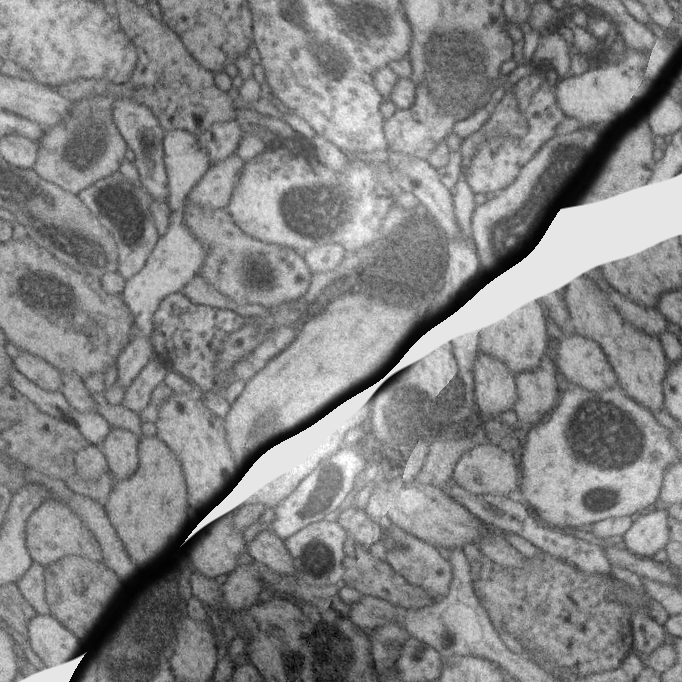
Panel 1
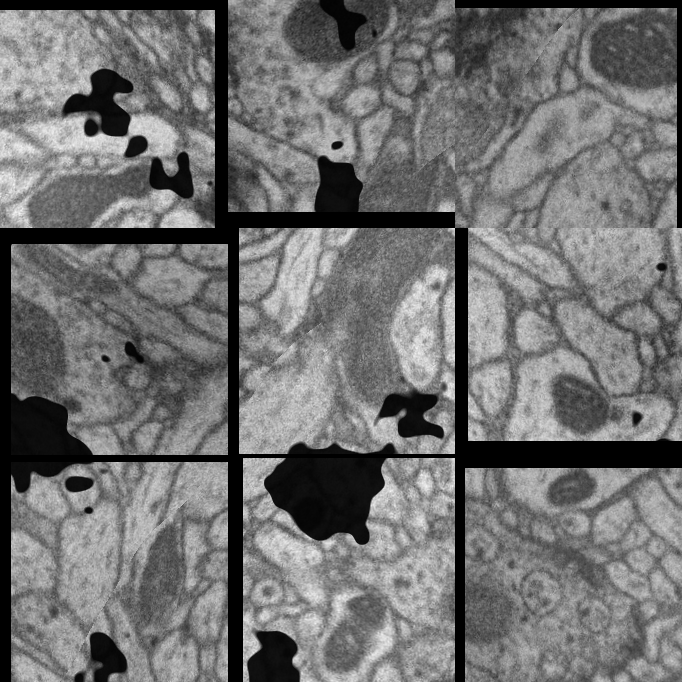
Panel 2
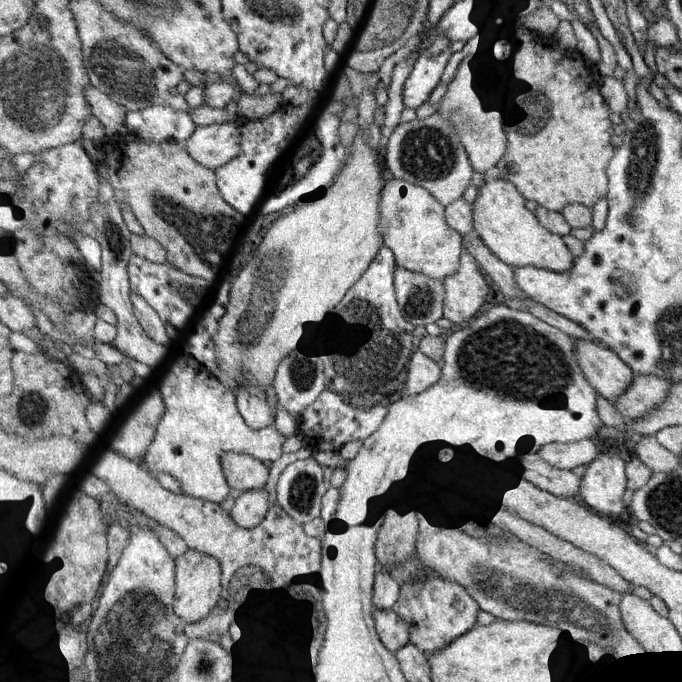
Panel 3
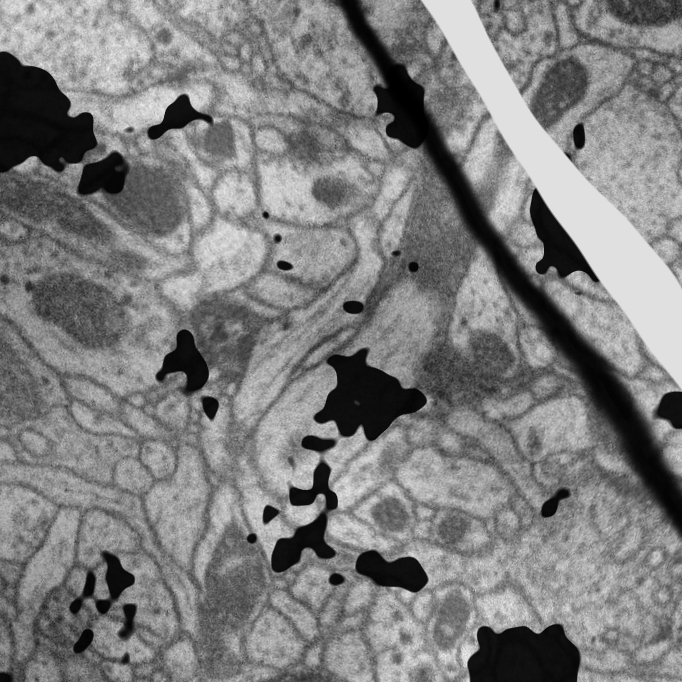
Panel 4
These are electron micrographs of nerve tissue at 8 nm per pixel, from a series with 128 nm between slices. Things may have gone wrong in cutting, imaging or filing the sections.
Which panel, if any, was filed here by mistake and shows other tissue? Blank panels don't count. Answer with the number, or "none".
none

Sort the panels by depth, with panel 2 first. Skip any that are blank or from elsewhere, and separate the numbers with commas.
2, 4, 1, 3

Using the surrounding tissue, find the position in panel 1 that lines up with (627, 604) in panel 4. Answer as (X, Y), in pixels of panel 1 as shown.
(589, 632)

